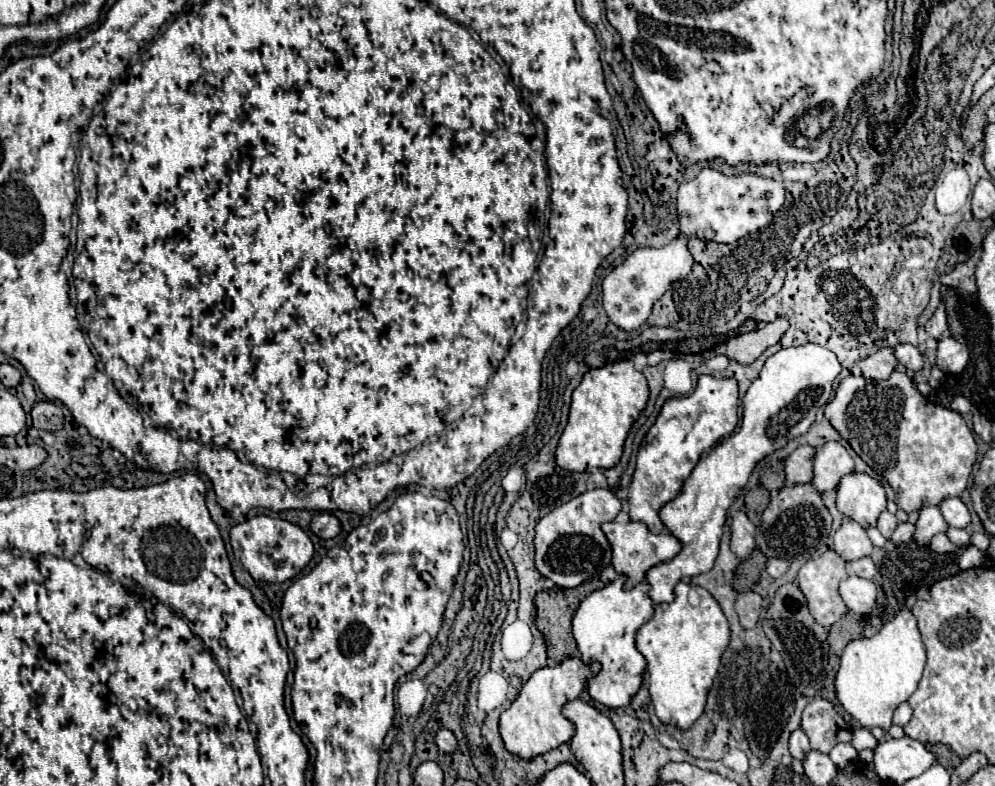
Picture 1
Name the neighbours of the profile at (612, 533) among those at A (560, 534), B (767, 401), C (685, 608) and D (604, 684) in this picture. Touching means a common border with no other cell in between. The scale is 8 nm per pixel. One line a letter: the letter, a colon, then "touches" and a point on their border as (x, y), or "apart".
A: touches (607, 538)
B: touches (670, 557)
C: apart
D: touches (625, 582)

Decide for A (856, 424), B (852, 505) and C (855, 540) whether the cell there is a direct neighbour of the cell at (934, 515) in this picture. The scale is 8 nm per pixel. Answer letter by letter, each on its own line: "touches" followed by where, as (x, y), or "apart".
A: touches (927, 506)
B: apart
C: apart

